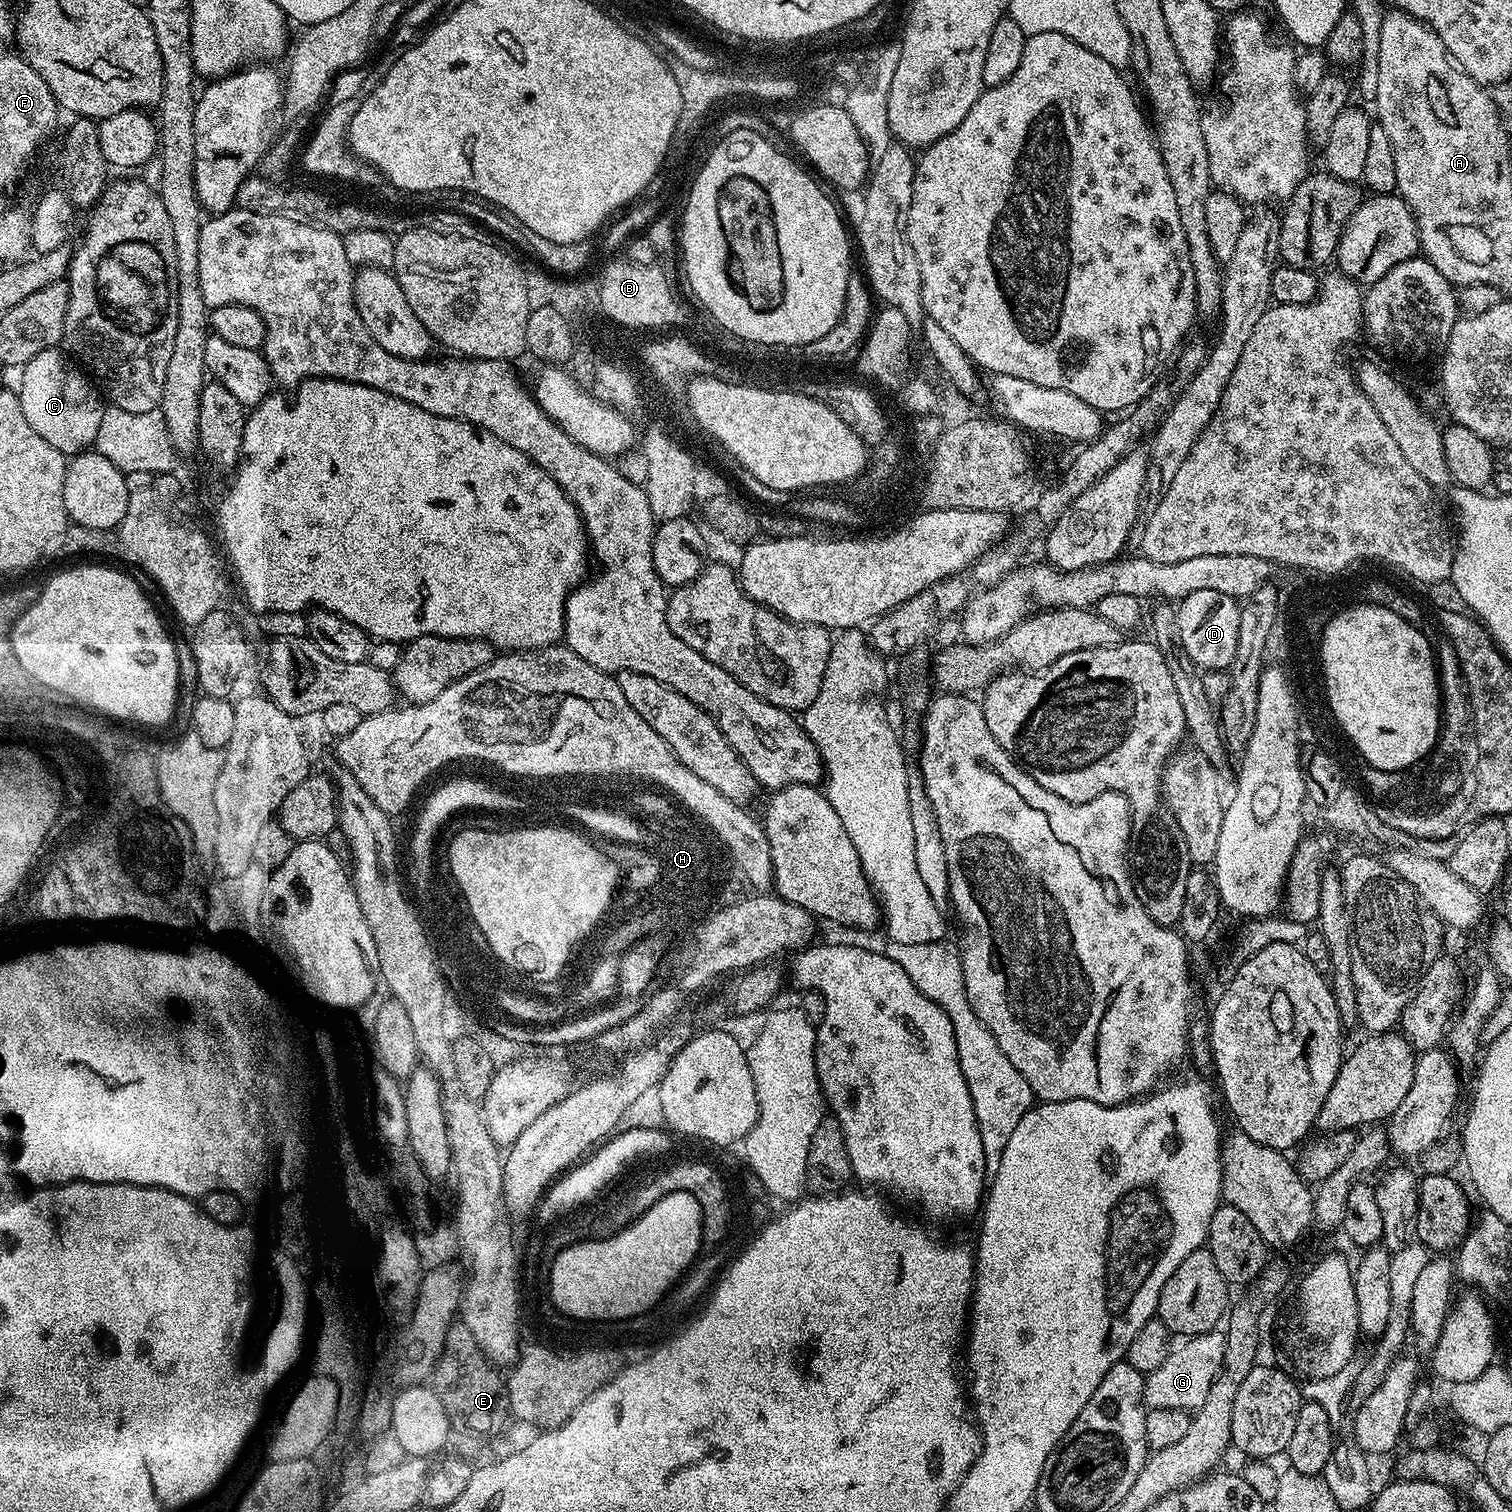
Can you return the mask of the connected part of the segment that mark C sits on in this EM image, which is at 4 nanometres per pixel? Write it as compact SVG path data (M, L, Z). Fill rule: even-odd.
M57 347L36 354L23 365L21 372L18 395L30 426L51 445L52 440L56 440L54 448L65 456L79 455L89 449L95 443L106 407L99 389L89 384L89 377L63 349Z

